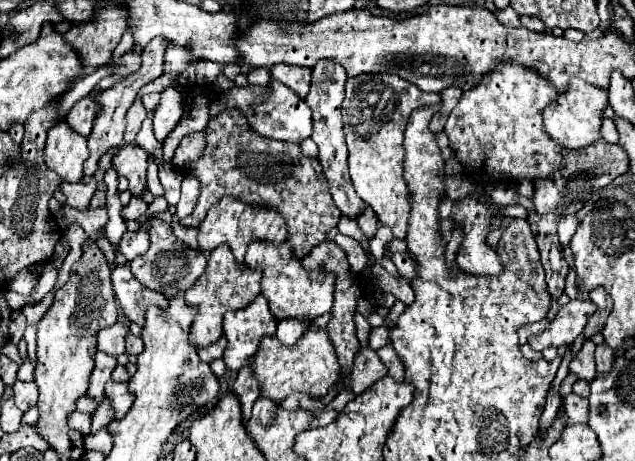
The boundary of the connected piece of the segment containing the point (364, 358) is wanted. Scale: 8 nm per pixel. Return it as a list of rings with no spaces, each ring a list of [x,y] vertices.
[[[366,347],[366,349],[360,349],[354,359],[354,369],[350,373],[348,387],[356,395],[360,395],[364,389],[368,389],[370,385],[374,385],[376,381],[380,381],[386,375],[388,375],[388,369],[382,363],[382,359],[378,357],[378,353]]]

